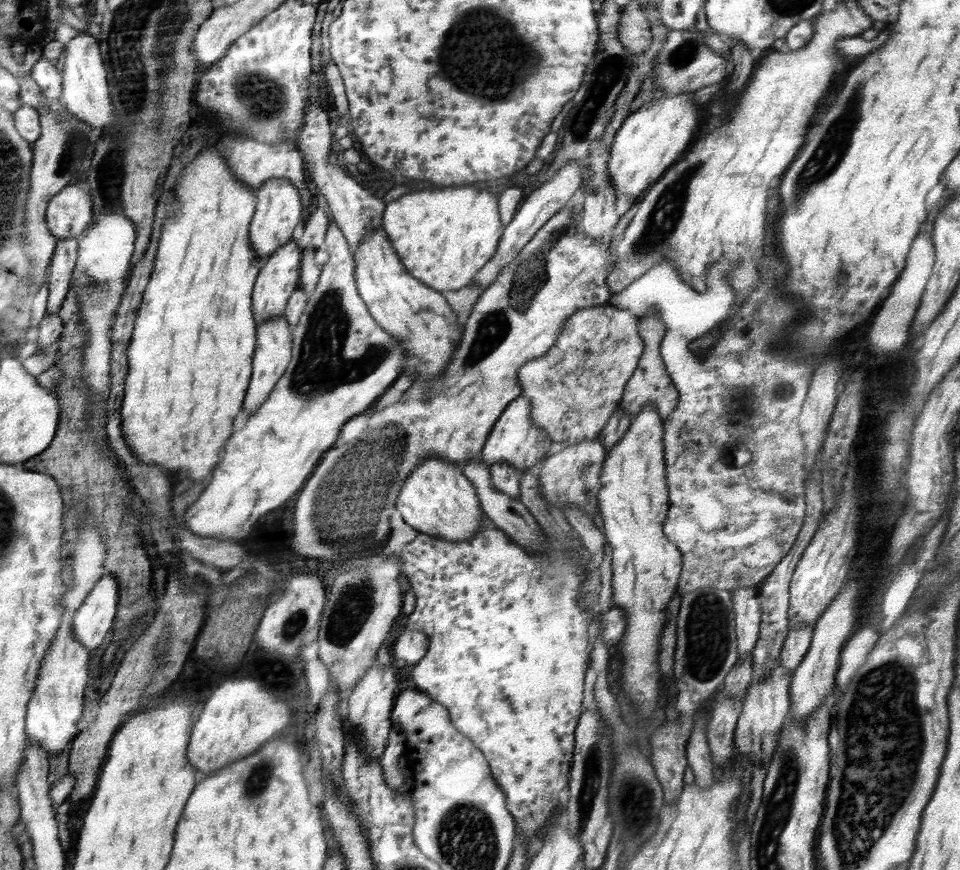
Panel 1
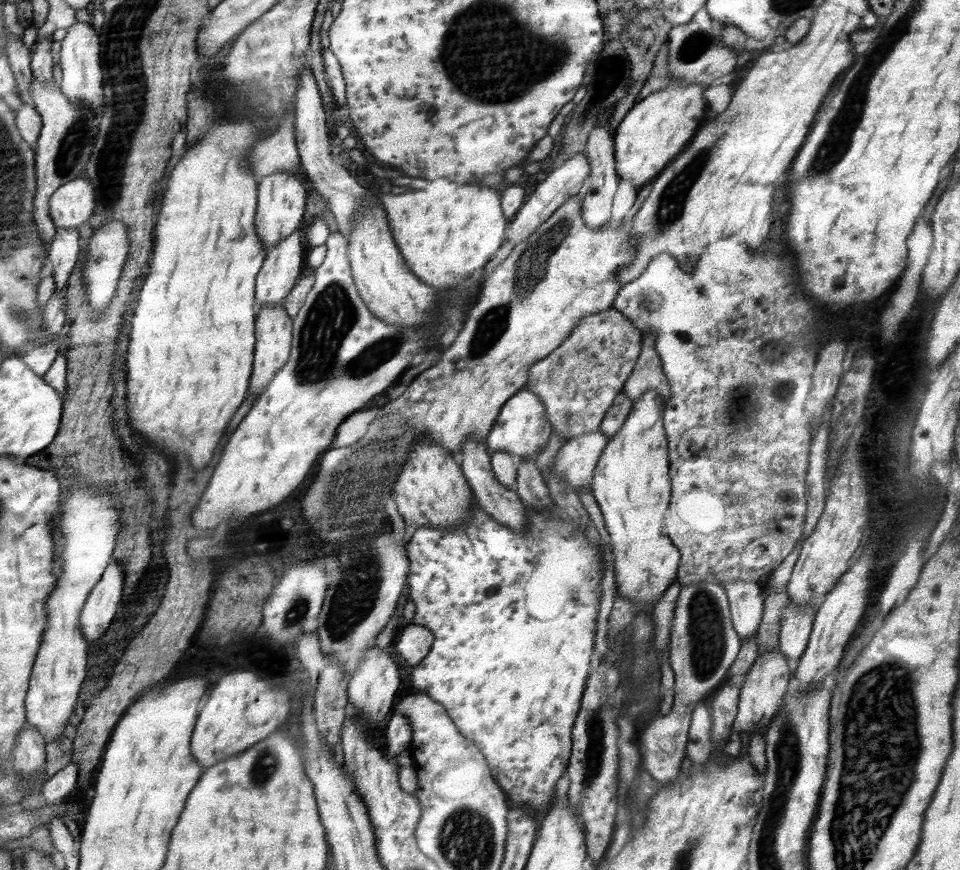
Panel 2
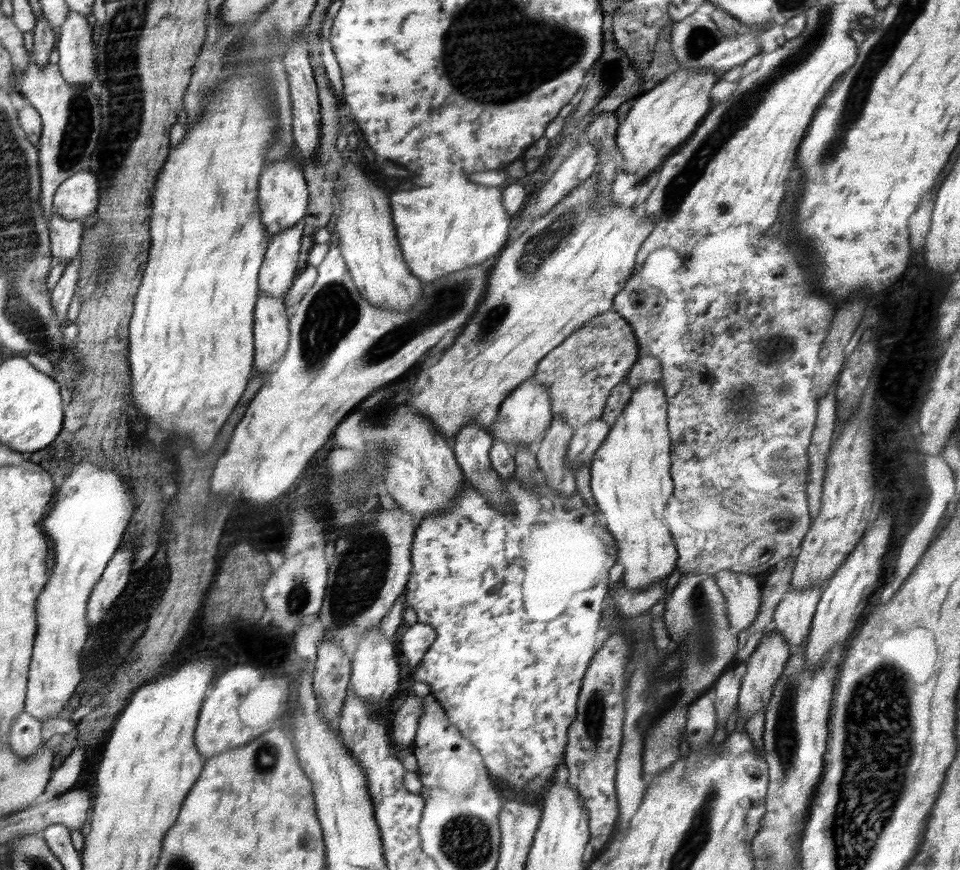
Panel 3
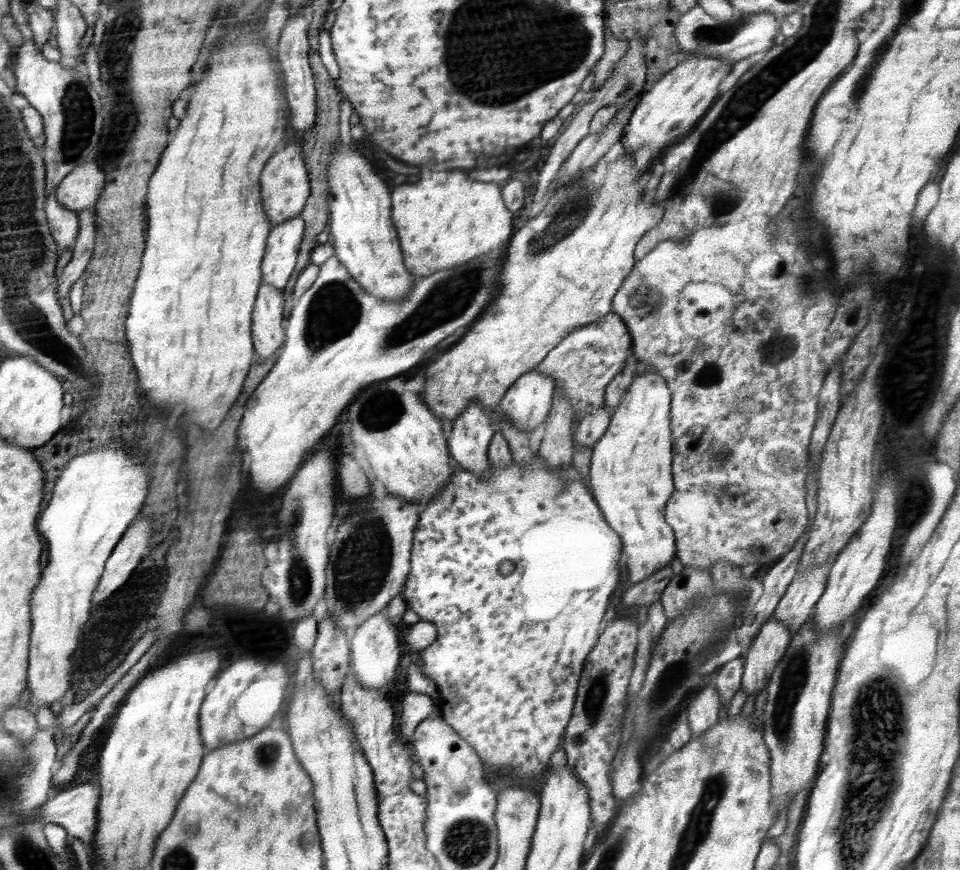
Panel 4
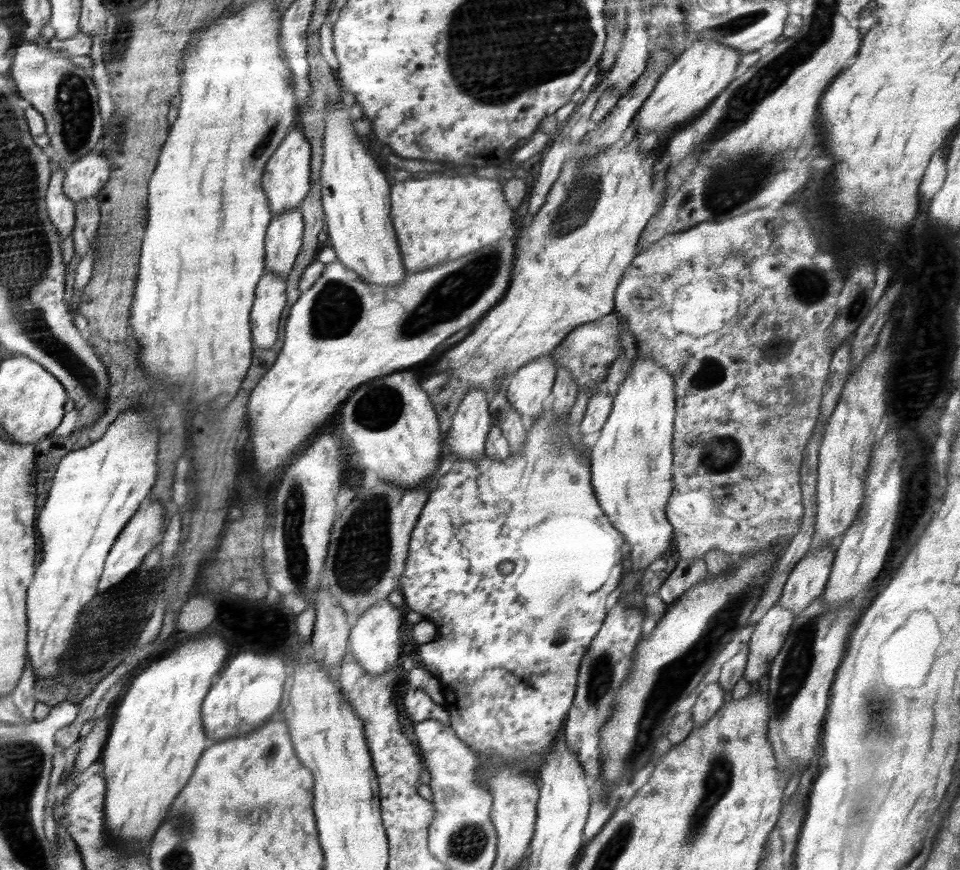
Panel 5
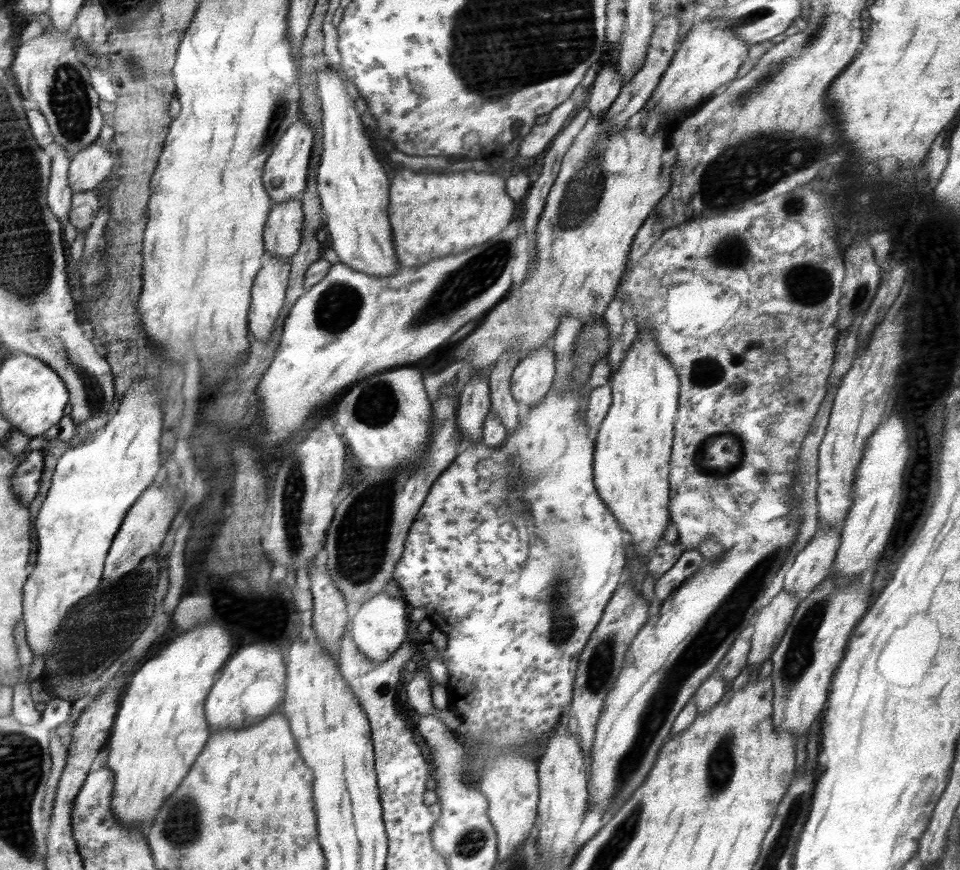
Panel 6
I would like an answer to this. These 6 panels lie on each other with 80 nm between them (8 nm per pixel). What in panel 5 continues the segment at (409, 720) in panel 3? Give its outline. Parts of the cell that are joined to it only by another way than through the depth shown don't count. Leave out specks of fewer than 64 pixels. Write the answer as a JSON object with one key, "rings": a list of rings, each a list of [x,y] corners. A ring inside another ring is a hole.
{"rings":[[[410,687],[404,698],[404,708],[414,724],[430,718],[449,724],[449,712],[444,710],[443,705],[434,703],[422,689]]]}

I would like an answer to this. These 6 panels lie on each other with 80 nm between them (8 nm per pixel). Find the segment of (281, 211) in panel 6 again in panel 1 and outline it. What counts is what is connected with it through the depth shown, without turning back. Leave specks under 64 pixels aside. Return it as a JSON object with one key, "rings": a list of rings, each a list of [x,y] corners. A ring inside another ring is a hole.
{"rings":[[[294,239],[281,246],[266,264],[260,269],[258,280],[256,281],[254,294],[255,321],[259,324],[283,316],[288,302],[298,286],[298,278],[301,278],[300,250]]]}

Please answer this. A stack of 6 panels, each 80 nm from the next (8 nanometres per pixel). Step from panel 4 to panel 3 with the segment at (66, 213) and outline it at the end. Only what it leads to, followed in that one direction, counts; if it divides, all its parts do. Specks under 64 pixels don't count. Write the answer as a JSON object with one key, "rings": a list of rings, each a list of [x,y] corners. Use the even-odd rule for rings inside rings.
{"rings":[[[53,209],[53,214],[51,214],[49,220],[49,229],[51,230],[51,255],[55,258],[53,264],[62,264],[64,262],[65,266],[68,266],[73,258],[79,254],[79,246],[81,245],[81,236],[83,233],[83,223],[84,220],[68,220],[59,214],[55,214],[55,209]]]}

